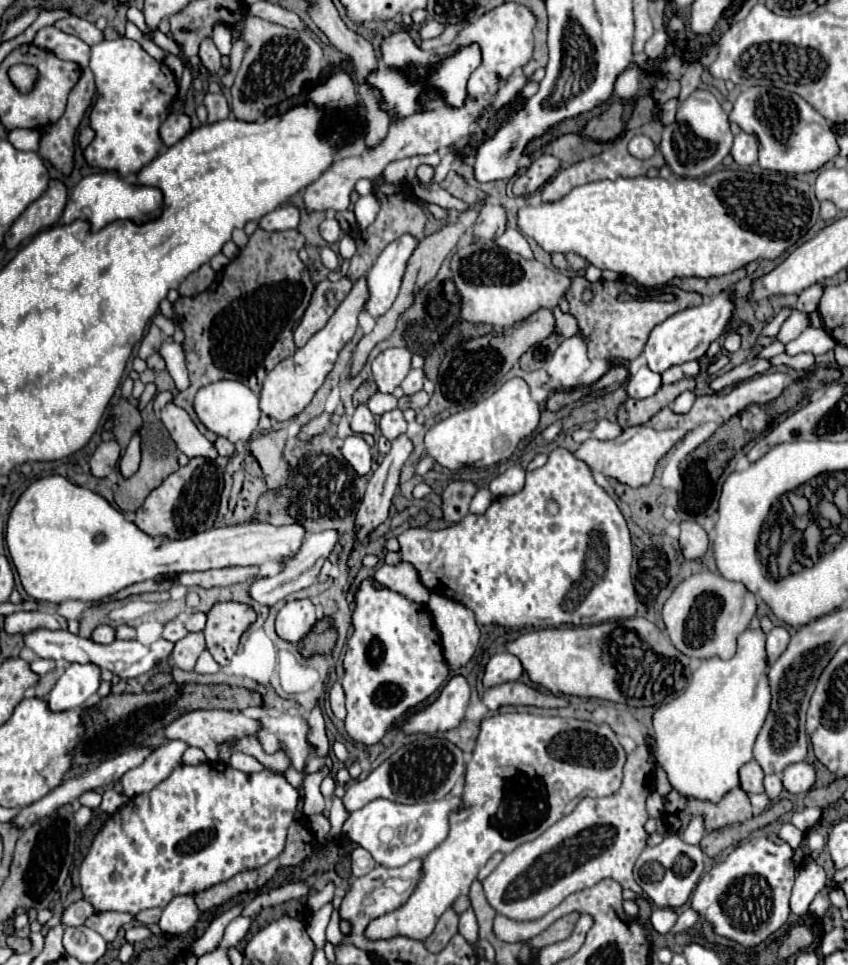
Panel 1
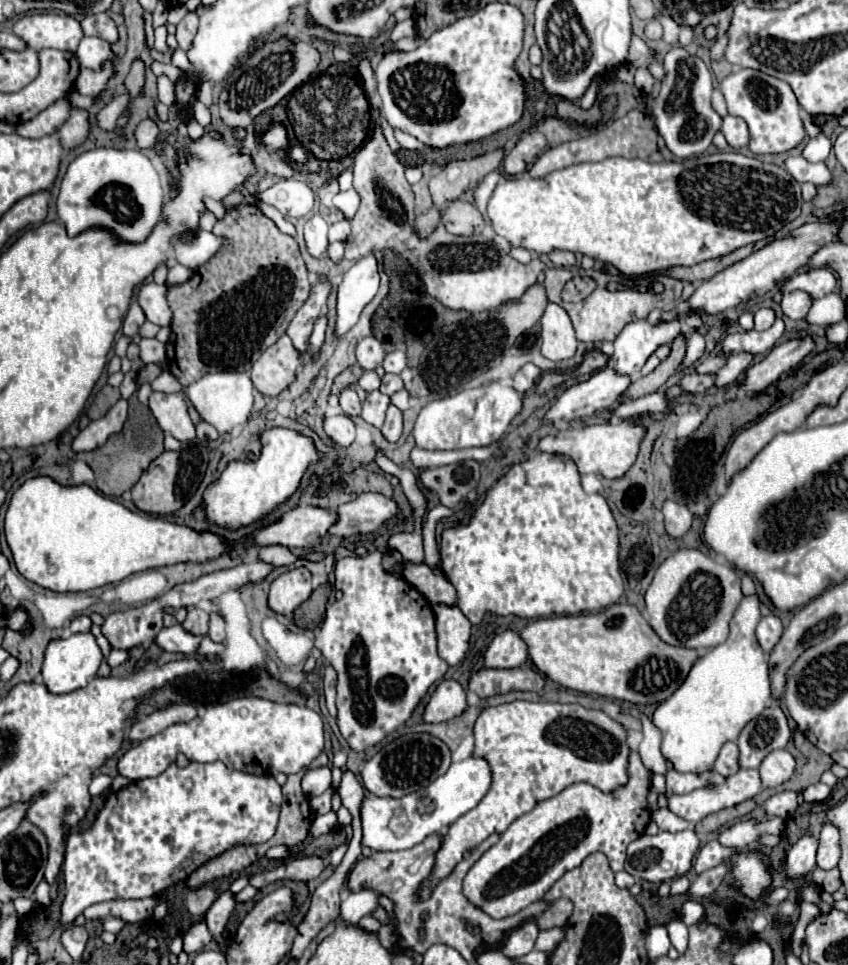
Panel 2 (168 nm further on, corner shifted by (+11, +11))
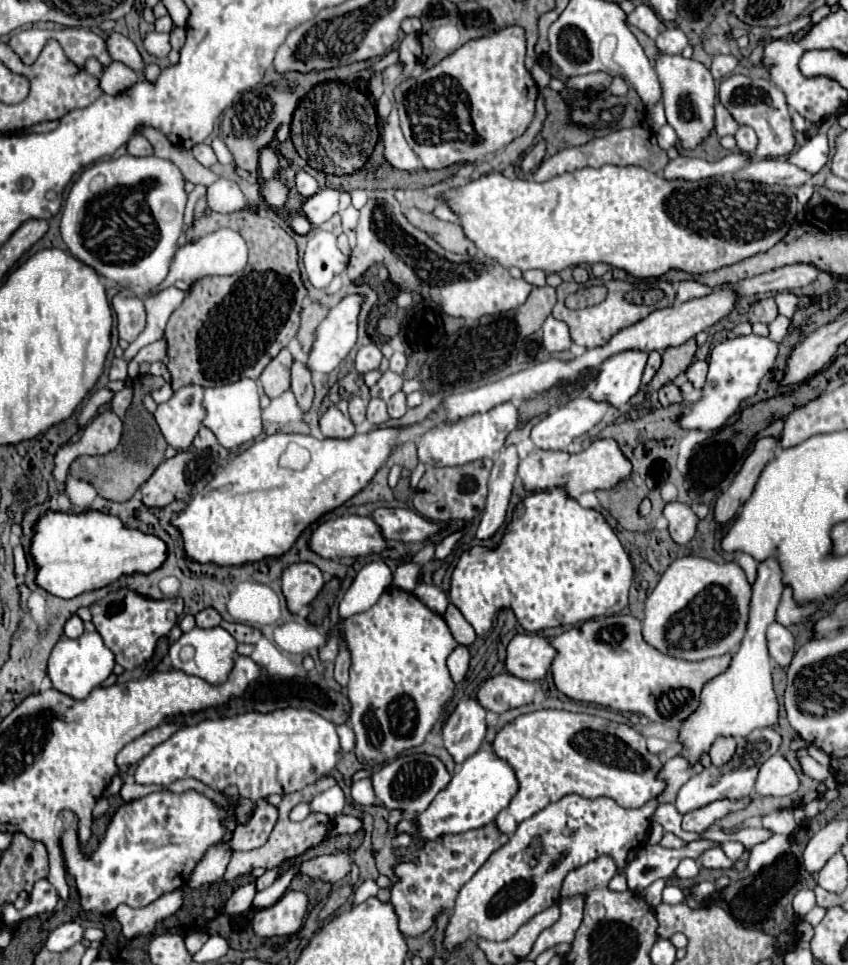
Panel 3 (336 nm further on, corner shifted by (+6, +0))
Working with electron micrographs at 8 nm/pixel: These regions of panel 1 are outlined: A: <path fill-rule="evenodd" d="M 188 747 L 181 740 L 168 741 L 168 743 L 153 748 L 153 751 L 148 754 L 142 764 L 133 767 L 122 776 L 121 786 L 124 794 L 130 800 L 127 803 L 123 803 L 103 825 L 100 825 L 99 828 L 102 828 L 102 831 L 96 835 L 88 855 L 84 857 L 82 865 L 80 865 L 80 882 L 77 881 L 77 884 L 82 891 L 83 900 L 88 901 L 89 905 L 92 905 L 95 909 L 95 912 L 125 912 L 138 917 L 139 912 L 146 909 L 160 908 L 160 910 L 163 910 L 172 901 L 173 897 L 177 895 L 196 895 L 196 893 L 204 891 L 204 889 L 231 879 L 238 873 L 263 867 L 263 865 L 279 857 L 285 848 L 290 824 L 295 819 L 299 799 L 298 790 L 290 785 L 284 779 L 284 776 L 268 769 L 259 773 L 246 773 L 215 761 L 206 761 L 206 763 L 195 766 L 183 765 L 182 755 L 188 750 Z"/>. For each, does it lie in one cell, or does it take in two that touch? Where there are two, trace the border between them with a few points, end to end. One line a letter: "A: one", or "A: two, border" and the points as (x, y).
A: two, border (182, 764), (150, 790), (130, 798)

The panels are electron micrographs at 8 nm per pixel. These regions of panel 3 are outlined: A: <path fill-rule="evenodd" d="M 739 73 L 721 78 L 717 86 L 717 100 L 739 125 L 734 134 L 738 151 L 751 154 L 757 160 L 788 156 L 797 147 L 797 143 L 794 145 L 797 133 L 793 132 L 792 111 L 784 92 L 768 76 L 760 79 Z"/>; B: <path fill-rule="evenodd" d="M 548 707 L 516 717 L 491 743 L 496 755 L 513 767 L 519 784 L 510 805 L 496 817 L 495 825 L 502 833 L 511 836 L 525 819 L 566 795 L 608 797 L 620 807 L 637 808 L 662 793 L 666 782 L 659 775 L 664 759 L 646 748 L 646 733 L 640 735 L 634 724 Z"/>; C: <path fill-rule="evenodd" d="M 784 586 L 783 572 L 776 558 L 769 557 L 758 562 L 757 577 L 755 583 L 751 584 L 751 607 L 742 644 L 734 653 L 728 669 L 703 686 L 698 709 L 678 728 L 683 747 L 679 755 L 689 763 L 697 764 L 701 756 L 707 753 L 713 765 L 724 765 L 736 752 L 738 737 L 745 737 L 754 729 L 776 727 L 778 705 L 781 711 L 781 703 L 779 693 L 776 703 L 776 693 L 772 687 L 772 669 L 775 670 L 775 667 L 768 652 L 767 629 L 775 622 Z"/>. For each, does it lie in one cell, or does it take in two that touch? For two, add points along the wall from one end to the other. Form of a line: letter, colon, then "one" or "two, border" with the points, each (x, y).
A: two, border (739, 126), (749, 126), (756, 134), (757, 144), (752, 154)
B: one
C: two, border (736, 738), (719, 735), (709, 746), (707, 752)

